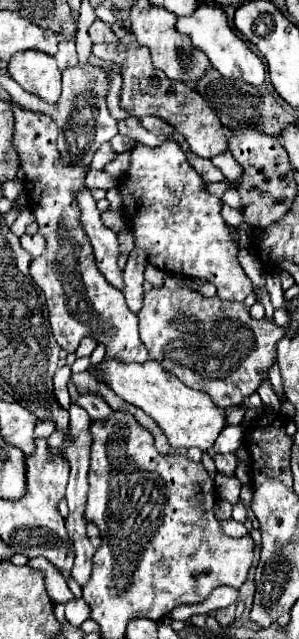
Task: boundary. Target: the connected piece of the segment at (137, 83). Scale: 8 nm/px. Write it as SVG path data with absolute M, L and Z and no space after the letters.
M118 42L118 44L92 44L92 54L96 58L102 60L110 60L114 64L118 64L122 68L122 94L120 94L120 106L124 110L128 110L132 116L142 118L146 114L164 118L166 122L170 122L174 126L174 130L178 134L182 134L186 138L186 142L190 144L190 150L202 158L214 158L222 152L226 152L226 132L222 122L218 122L218 116L212 112L212 108L206 104L206 100L192 90L190 86L182 84L182 82L172 82L164 76L164 72L158 72L158 68L154 68L150 52L146 46L138 44L138 42Z

